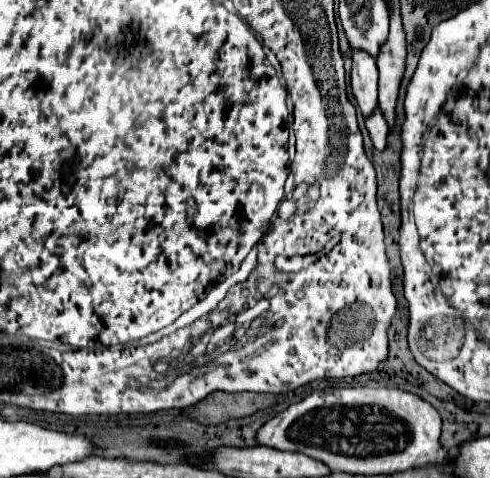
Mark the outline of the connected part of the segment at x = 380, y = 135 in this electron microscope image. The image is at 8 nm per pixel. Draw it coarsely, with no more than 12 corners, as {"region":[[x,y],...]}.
{"region":[[380,106],[366,118],[376,150],[386,148],[388,124]]}

